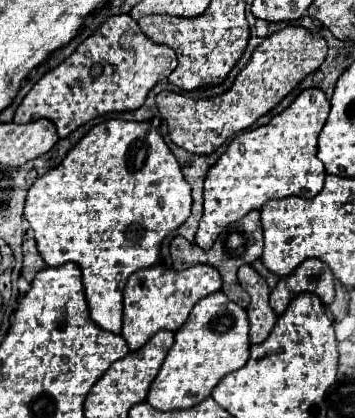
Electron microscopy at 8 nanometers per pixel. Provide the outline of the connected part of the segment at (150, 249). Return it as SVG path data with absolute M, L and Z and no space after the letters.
M103 120L101 124L93 126L91 132L79 140L79 144L65 156L65 160L57 168L49 170L41 178L37 178L37 182L29 188L27 202L25 202L25 220L29 222L29 226L33 230L33 238L37 242L37 250L39 250L41 258L47 262L47 266L59 266L59 264L65 264L65 262L75 262L81 268L91 320L97 326L101 326L103 330L113 332L113 334L121 334L121 320L123 320L123 294L121 292L123 292L123 286L125 286L127 278L135 270L149 268L157 262L159 246L161 246L163 238L169 236L173 230L177 230L187 220L189 212L191 212L191 186L185 182L183 172L181 172L173 152L169 150L165 140L161 138L161 134L149 122L125 122L125 120Z

